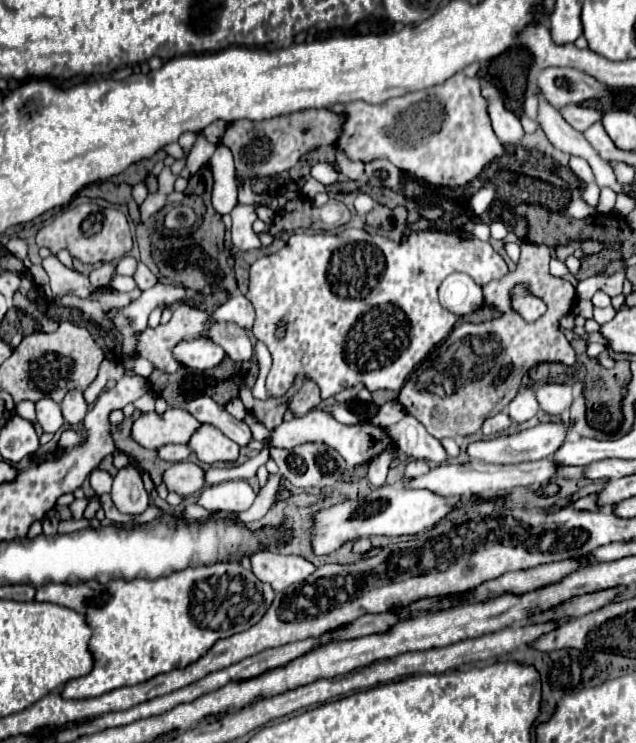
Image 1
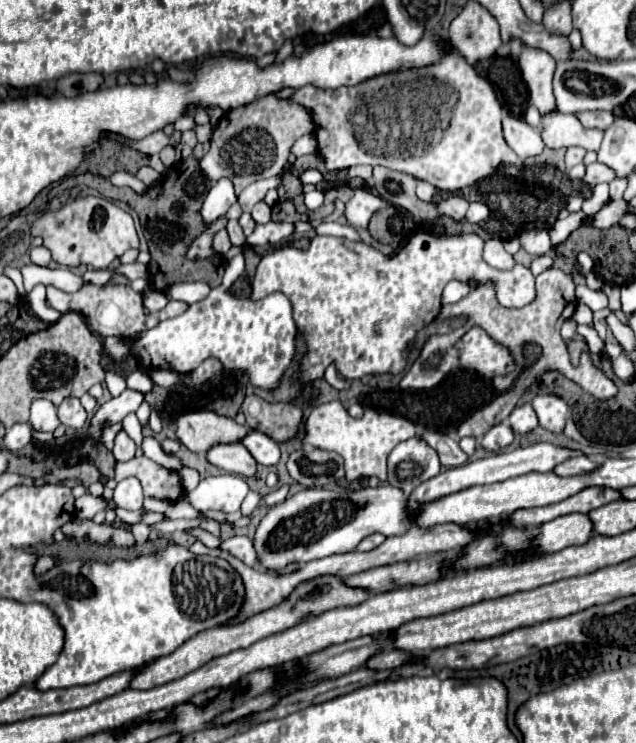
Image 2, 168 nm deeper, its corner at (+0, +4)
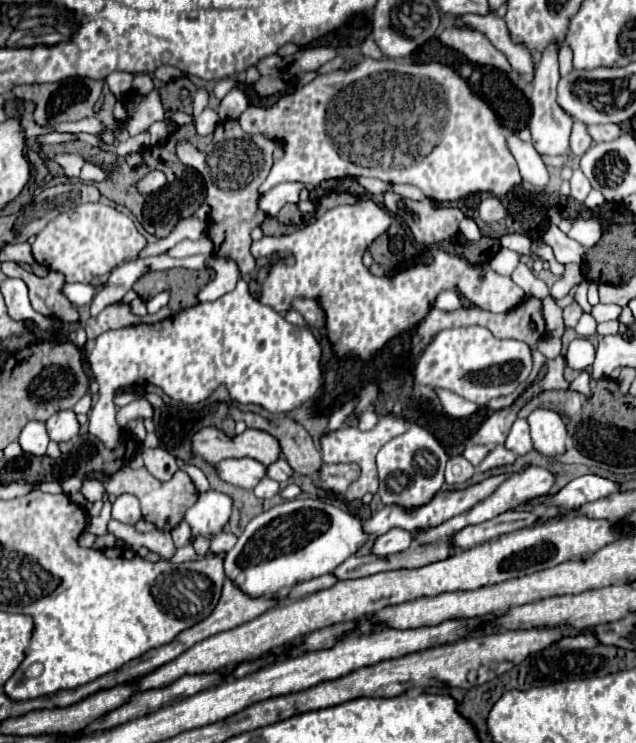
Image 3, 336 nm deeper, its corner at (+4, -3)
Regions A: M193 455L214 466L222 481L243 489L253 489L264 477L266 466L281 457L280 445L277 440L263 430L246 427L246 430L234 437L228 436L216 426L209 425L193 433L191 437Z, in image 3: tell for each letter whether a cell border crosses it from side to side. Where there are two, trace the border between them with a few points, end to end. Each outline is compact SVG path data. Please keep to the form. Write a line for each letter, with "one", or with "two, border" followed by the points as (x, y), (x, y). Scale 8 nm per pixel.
A: two, border (213, 465), (221, 459), (230, 457), (251, 457), (257, 459), (265, 466)

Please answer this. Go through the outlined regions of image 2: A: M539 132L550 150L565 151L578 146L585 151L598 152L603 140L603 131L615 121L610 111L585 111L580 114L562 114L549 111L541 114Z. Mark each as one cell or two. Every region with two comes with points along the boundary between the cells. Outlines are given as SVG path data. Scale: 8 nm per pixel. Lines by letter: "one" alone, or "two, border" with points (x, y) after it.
A: two, border (577, 114), (577, 118), (584, 126), (598, 128), (602, 131)

